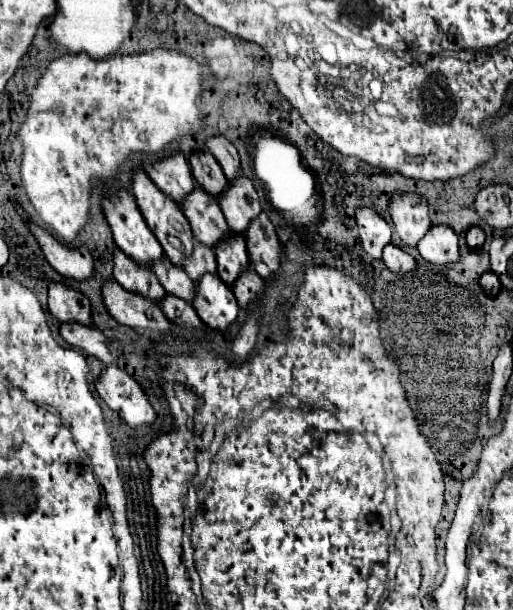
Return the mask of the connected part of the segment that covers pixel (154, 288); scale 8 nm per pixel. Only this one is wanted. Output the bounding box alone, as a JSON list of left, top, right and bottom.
[114,248,164,302]

